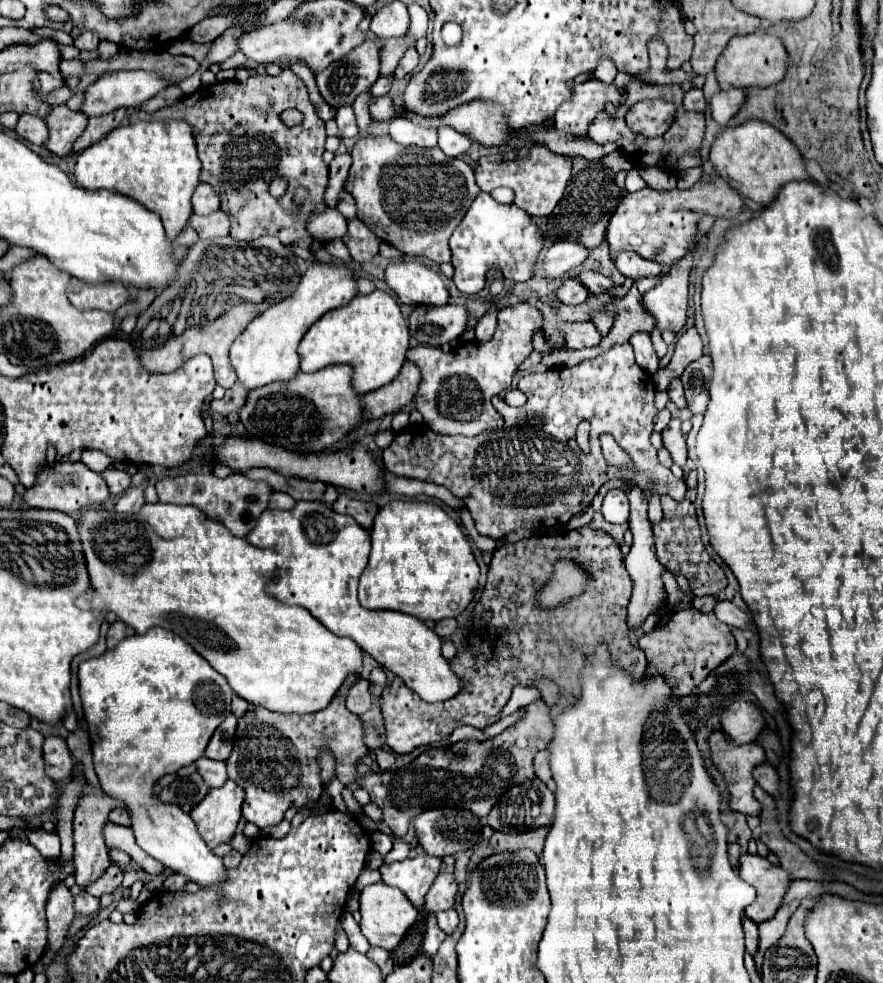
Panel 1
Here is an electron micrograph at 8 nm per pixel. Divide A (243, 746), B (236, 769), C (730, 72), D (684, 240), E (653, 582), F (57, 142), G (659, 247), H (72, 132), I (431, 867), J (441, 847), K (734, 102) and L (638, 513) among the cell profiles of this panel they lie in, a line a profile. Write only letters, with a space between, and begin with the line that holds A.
A B
C
D G
E L
F H
I
J
K

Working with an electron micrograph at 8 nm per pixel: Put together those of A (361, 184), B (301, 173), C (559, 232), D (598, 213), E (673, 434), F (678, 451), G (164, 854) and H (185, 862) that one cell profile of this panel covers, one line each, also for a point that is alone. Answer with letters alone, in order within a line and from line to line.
A
B
C D
E F
G H

